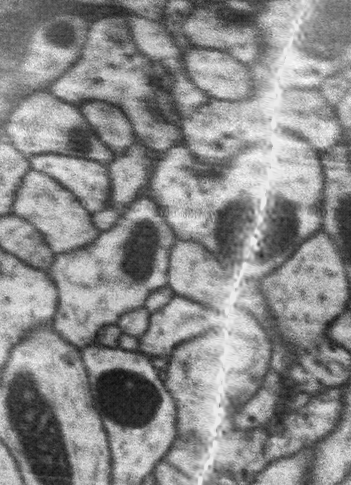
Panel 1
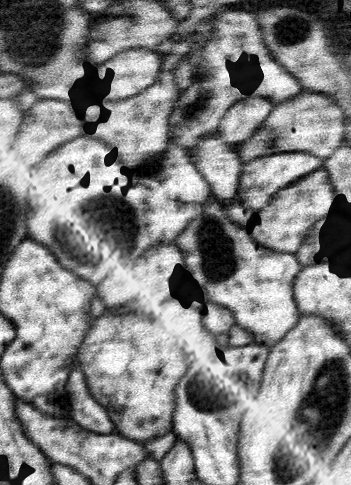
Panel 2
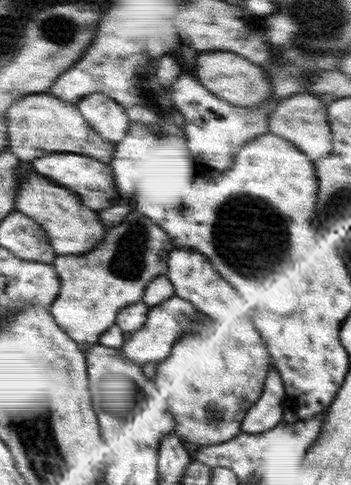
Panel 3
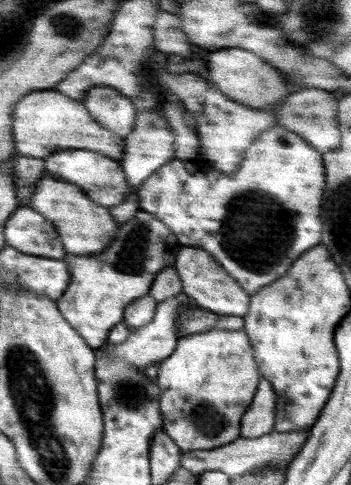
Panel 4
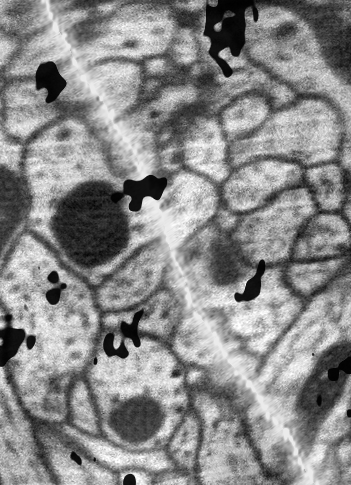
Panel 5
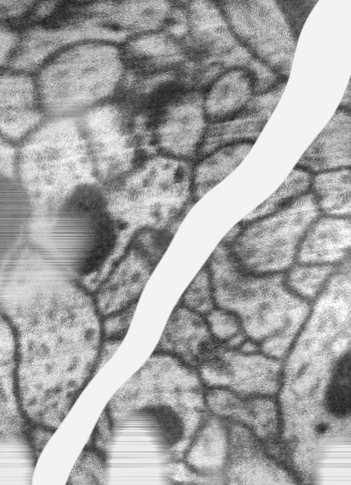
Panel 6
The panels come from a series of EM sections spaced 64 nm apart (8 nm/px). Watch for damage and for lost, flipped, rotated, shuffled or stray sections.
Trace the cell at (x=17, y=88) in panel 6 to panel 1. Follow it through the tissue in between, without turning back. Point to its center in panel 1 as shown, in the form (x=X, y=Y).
(x=305, y=112)

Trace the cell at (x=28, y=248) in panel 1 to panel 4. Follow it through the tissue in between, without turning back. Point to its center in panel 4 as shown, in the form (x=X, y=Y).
(x=30, y=231)

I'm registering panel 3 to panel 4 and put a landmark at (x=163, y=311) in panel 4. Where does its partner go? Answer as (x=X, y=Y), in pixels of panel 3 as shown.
(x=157, y=315)

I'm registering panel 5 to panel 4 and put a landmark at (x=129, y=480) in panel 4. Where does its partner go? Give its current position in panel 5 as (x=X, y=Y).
(x=216, y=471)

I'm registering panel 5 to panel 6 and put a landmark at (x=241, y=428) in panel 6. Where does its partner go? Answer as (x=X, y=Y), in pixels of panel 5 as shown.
(x=215, y=408)

